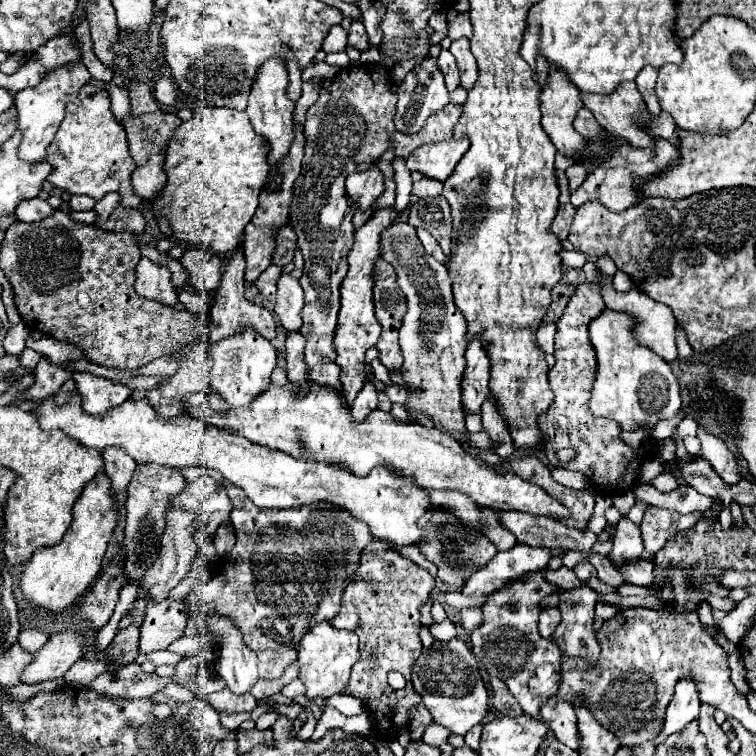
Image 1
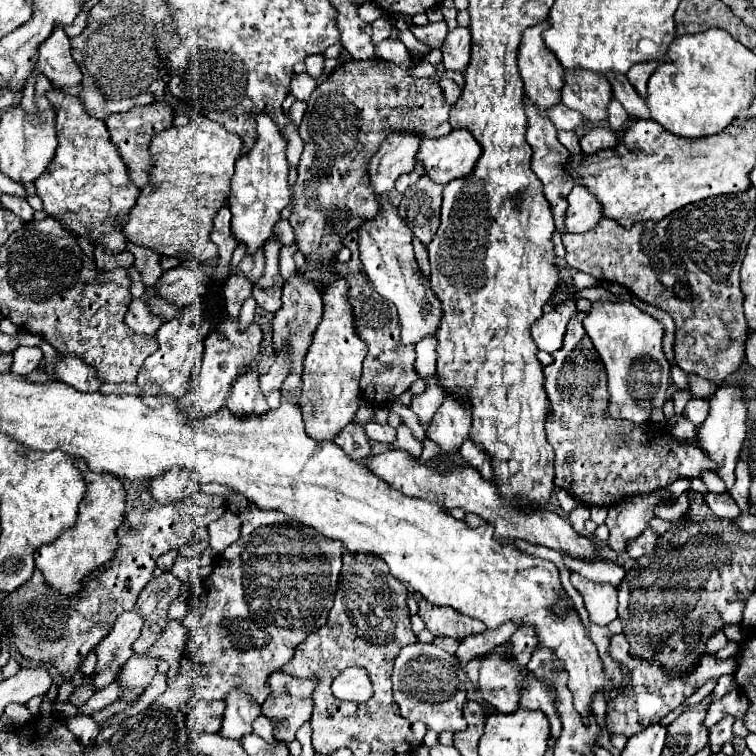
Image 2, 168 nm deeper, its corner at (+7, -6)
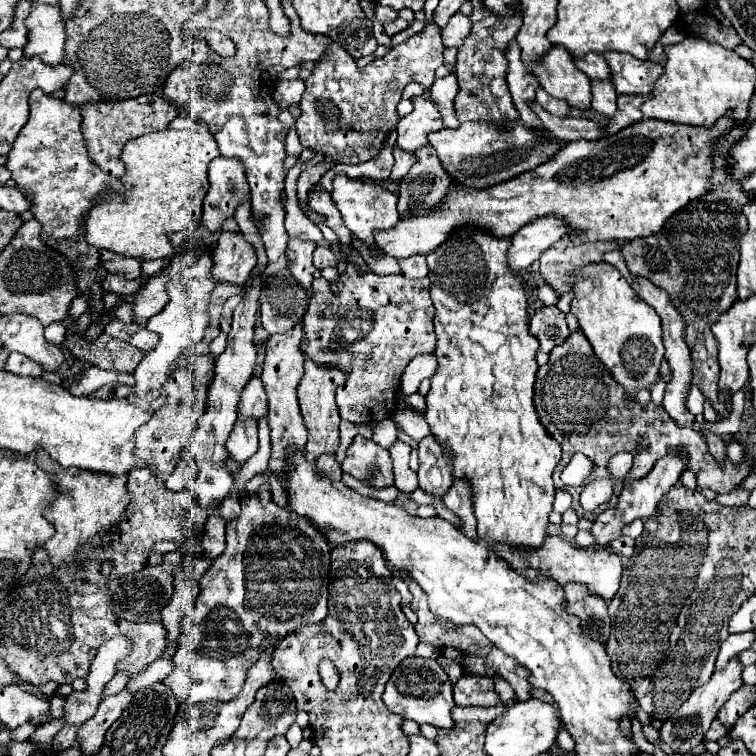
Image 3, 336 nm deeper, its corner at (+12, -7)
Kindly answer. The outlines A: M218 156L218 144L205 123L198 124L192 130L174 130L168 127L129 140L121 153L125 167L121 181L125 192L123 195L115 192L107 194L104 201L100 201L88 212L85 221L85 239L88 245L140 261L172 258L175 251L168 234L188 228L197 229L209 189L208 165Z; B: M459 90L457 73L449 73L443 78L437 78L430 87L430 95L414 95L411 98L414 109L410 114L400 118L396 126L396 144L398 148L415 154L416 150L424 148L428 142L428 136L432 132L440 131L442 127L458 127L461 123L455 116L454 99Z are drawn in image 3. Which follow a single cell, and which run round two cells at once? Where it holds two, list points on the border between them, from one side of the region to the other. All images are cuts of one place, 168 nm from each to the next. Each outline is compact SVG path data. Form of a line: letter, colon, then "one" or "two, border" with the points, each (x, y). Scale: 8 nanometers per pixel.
A: one
B: two, border (429, 96), (440, 115), (443, 126)

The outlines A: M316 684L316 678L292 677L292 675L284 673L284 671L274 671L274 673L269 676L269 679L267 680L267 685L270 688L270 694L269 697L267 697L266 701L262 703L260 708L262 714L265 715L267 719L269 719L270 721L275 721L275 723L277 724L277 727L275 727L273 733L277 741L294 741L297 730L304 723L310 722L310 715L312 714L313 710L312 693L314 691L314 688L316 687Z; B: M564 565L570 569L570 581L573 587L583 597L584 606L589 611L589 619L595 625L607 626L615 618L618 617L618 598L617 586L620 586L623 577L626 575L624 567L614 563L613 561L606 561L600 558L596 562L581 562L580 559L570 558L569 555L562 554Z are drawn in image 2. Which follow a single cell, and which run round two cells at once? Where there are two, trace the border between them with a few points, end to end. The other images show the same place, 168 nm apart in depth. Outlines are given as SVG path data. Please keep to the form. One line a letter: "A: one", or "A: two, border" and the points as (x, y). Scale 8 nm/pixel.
A: one
B: two, border (572, 572), (578, 572), (586, 578), (598, 582), (611, 583), (615, 587)

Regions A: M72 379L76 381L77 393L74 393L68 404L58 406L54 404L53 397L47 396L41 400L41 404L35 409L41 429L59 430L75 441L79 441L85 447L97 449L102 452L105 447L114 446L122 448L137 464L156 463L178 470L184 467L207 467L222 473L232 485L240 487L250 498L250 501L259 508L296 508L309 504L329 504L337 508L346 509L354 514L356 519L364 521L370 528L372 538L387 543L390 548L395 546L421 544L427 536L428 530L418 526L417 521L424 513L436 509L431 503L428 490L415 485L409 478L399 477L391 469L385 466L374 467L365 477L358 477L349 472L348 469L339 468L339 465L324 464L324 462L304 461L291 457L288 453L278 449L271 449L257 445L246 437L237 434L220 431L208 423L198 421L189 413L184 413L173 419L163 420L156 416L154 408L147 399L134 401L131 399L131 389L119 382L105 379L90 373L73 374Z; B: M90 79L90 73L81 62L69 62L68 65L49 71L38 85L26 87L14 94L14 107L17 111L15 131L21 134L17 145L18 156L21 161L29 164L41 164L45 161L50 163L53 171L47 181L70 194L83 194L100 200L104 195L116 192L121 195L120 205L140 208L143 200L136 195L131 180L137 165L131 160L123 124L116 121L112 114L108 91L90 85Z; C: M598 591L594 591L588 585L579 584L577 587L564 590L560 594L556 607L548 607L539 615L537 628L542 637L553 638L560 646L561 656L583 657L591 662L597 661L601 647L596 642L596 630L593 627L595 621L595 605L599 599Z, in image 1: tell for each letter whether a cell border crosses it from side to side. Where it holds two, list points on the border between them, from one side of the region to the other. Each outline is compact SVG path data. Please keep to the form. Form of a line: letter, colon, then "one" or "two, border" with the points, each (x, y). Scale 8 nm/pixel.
A: two, border (77, 393), (79, 394), (82, 408), (94, 416), (101, 416), (107, 413), (129, 398)
B: two, border (88, 84), (84, 84), (76, 99), (64, 107), (63, 118), (47, 144), (46, 160)
C: two, border (557, 606), (560, 611), (560, 621), (550, 635), (551, 637)

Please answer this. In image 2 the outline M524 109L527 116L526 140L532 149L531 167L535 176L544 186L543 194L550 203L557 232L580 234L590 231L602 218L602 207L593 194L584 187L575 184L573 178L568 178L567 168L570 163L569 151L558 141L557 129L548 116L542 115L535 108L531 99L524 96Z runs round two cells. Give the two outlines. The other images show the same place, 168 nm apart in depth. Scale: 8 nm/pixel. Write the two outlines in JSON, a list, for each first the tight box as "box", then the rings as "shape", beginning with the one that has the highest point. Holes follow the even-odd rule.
[{"box":[524,96,575,233],"shape":[[[524,96],[524,109],[527,116],[526,140],[532,149],[531,167],[535,176],[541,180],[544,186],[543,194],[550,203],[552,215],[556,225],[556,231],[564,233],[565,210],[567,196],[575,186],[573,178],[568,178],[567,168],[570,163],[569,151],[558,141],[557,129],[549,120],[548,116],[542,115],[540,110],[535,108],[531,99]]]},{"box":[564,184,602,234],"shape":[[[576,184],[567,196],[564,232],[580,234],[590,231],[602,218],[602,207],[593,194]]]}]

